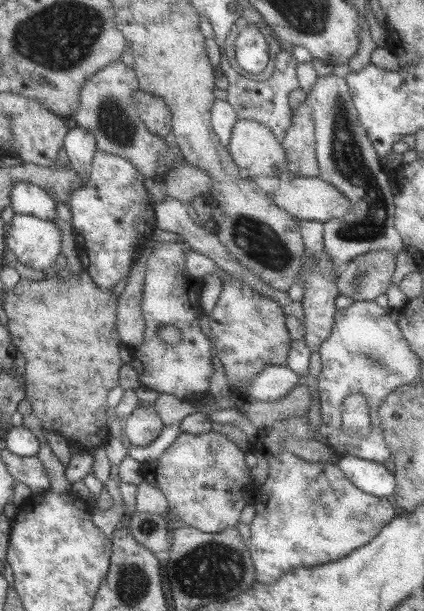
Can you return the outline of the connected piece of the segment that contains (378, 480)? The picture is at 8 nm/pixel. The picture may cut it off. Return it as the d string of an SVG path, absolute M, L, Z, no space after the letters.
M344 455L338 458L336 465L344 476L362 492L375 497L387 498L394 492L395 478L393 473L388 471L382 463Z

